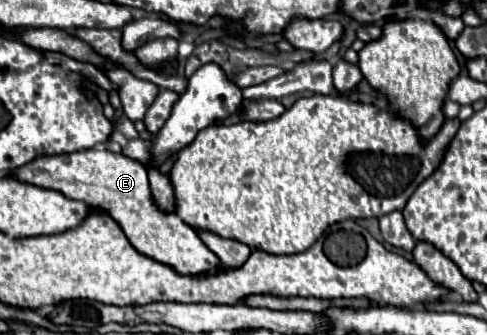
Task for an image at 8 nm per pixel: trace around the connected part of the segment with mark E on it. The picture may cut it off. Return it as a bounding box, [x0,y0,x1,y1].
[17,147,221,275]

